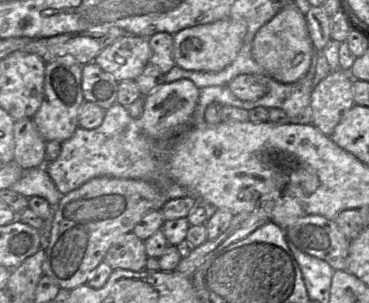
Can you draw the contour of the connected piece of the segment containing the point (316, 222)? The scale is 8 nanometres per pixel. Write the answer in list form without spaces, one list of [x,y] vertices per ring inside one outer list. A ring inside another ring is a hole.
[[[307,215],[284,231],[288,242],[302,252],[327,262],[334,270],[347,271],[349,240],[333,220]]]

